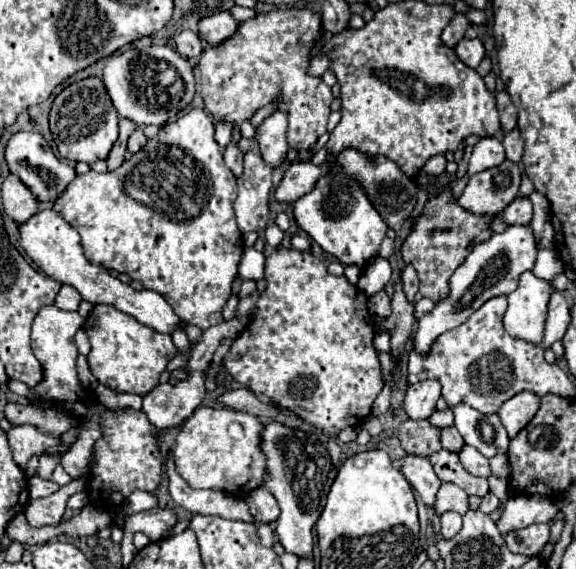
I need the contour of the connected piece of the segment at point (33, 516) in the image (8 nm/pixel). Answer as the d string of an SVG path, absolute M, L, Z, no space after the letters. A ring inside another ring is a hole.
M78 478L78 480L62 486L58 492L50 494L46 498L30 500L30 504L28 504L26 512L24 512L28 524L34 526L34 528L58 526L62 522L68 498L72 494L76 494L76 492L86 492L86 482L88 482L88 478Z

